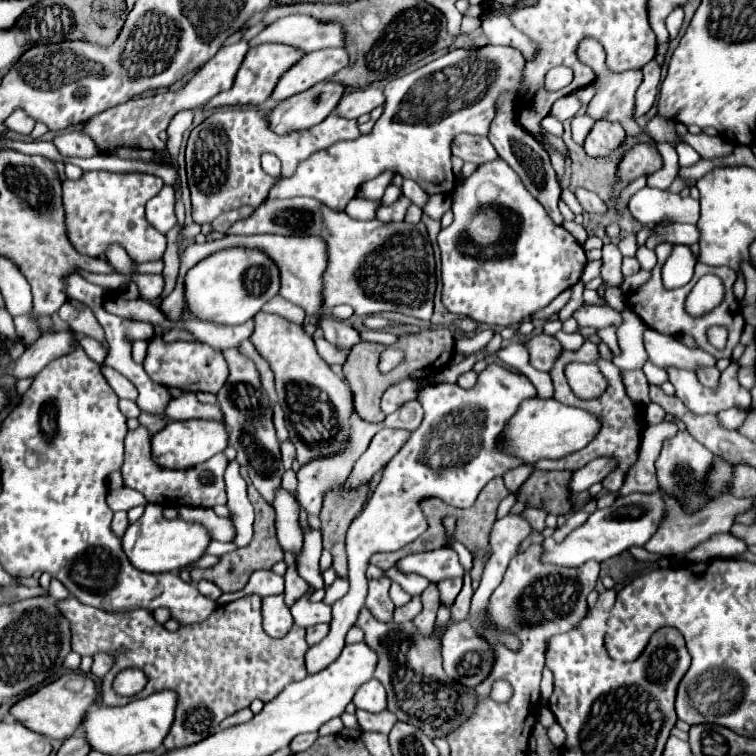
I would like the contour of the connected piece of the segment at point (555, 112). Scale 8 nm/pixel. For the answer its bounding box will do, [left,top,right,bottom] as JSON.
[550,96,580,122]

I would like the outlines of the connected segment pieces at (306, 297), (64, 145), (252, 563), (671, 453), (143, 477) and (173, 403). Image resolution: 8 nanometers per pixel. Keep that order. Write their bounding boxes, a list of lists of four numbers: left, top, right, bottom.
[[178,234,328,318],[54,132,100,156],[190,486,284,592],[656,432,714,512],[122,426,228,508],[164,392,222,420]]

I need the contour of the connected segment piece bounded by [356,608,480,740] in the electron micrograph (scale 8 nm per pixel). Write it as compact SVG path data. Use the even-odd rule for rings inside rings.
M366 608L360 612L356 626L366 634L366 644L378 654L378 666L374 678L382 682L388 694L388 710L398 716L400 722L408 722L420 728L428 738L446 738L452 734L480 702L474 688L464 688L456 680L448 680L442 670L440 656L440 632L432 630L428 636L420 636L412 622L378 622Z

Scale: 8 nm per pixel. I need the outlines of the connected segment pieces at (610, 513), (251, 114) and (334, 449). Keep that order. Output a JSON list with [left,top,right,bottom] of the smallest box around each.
[[542,488,666,568],[186,105,360,224],[250,312,354,466]]

